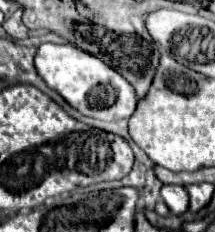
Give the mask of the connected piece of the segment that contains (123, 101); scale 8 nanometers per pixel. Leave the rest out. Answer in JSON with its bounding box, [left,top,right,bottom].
[34,44,138,122]

